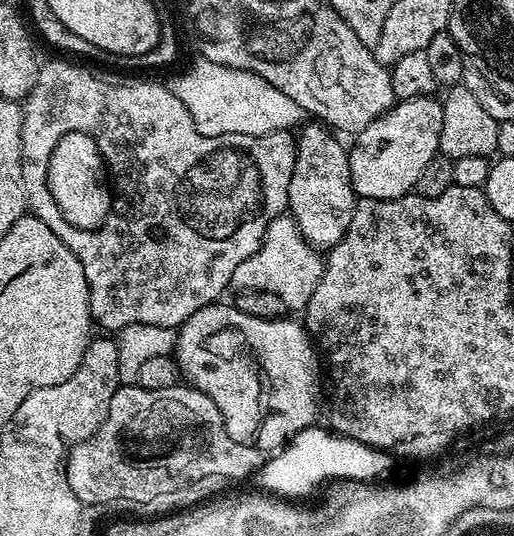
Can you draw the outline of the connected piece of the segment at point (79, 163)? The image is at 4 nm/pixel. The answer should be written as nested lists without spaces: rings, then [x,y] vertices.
[[[85,133],[62,135],[62,139],[58,139],[50,155],[46,172],[50,195],[54,195],[58,211],[62,211],[62,215],[69,223],[79,229],[96,229],[105,221],[112,207],[112,193],[106,184],[104,157],[90,135]]]

